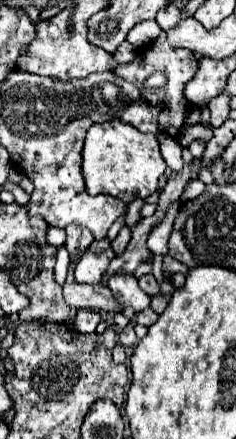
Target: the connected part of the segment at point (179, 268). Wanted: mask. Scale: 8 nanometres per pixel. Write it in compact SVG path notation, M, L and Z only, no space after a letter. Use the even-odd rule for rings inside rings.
M167 254L167 256L163 256L163 272L165 272L167 276L173 276L173 274L177 274L177 272L187 274L187 268L185 268L181 262L173 260L173 258Z

